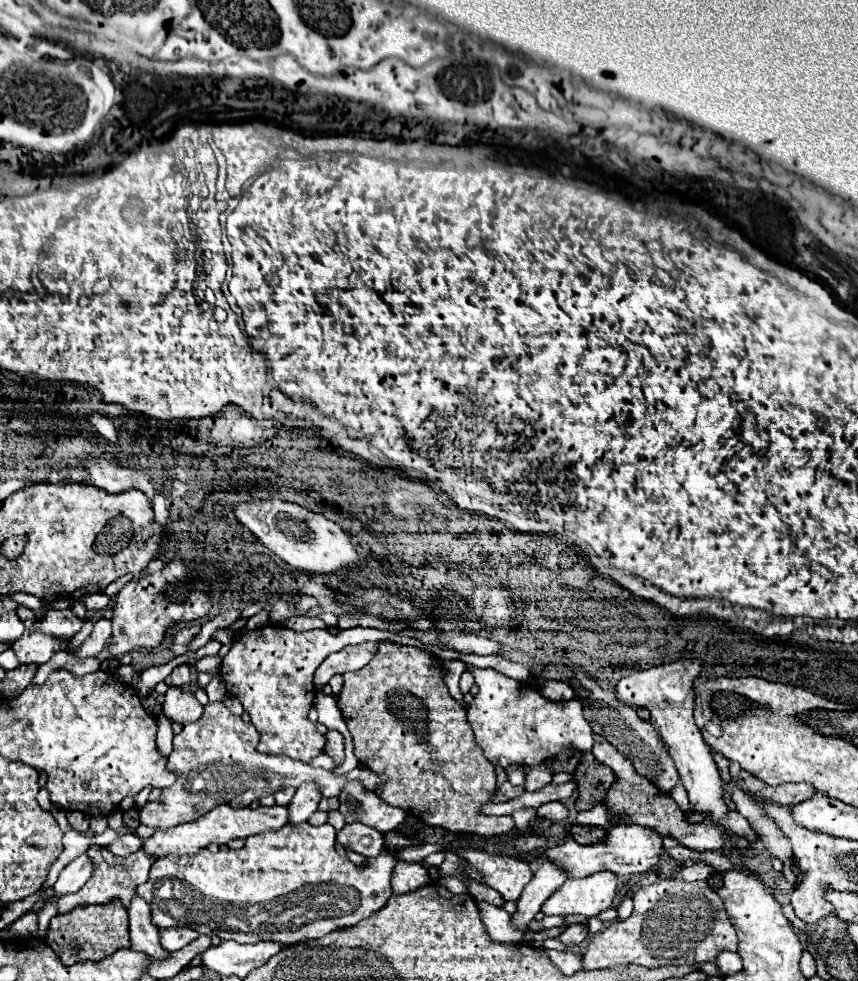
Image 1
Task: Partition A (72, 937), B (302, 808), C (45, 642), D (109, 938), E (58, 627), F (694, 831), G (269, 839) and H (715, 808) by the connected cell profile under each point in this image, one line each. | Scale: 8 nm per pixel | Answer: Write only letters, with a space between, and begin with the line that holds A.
A D
B
C
E
F
G
H

